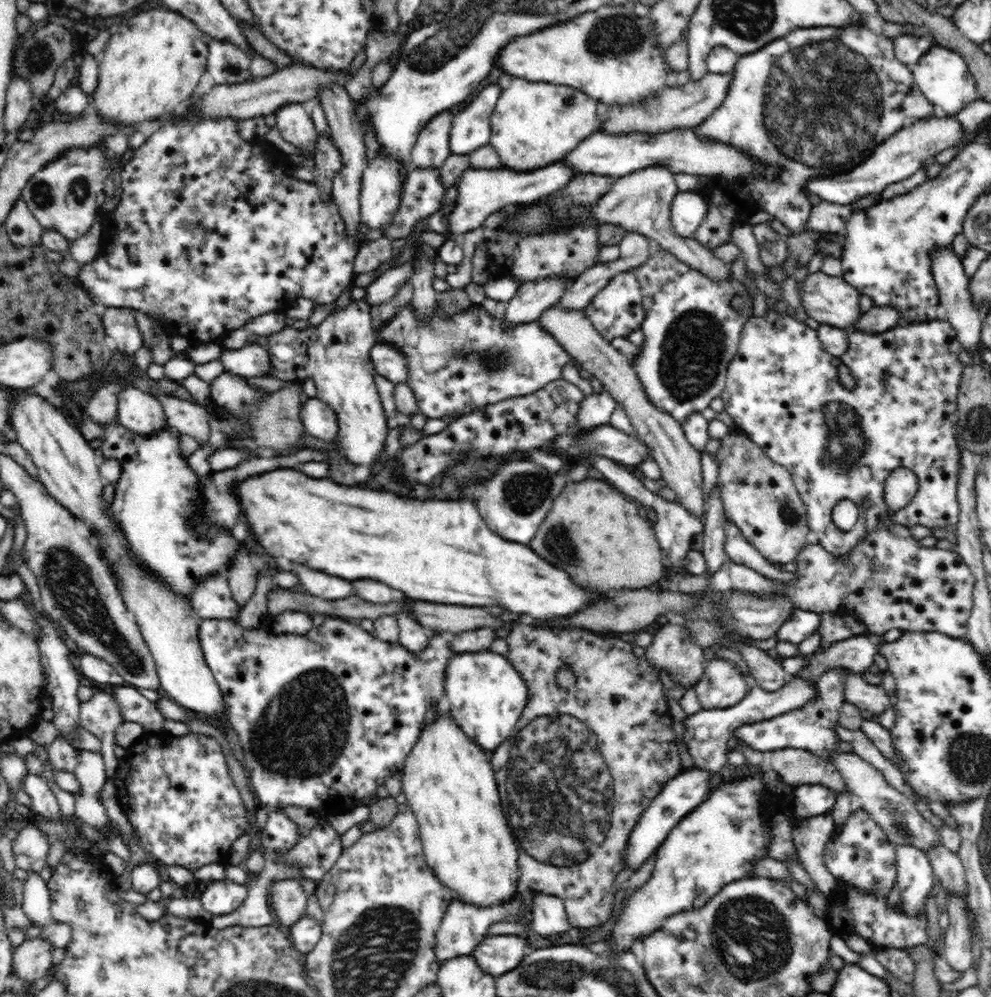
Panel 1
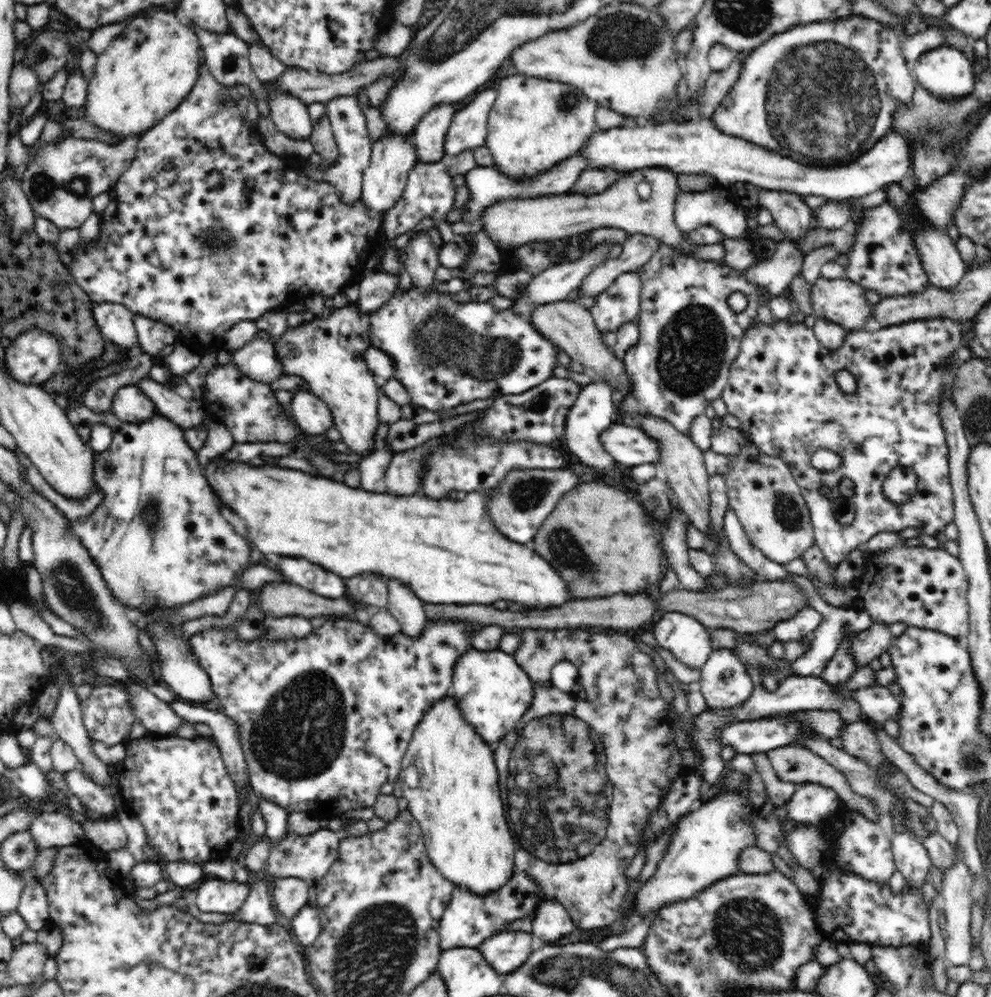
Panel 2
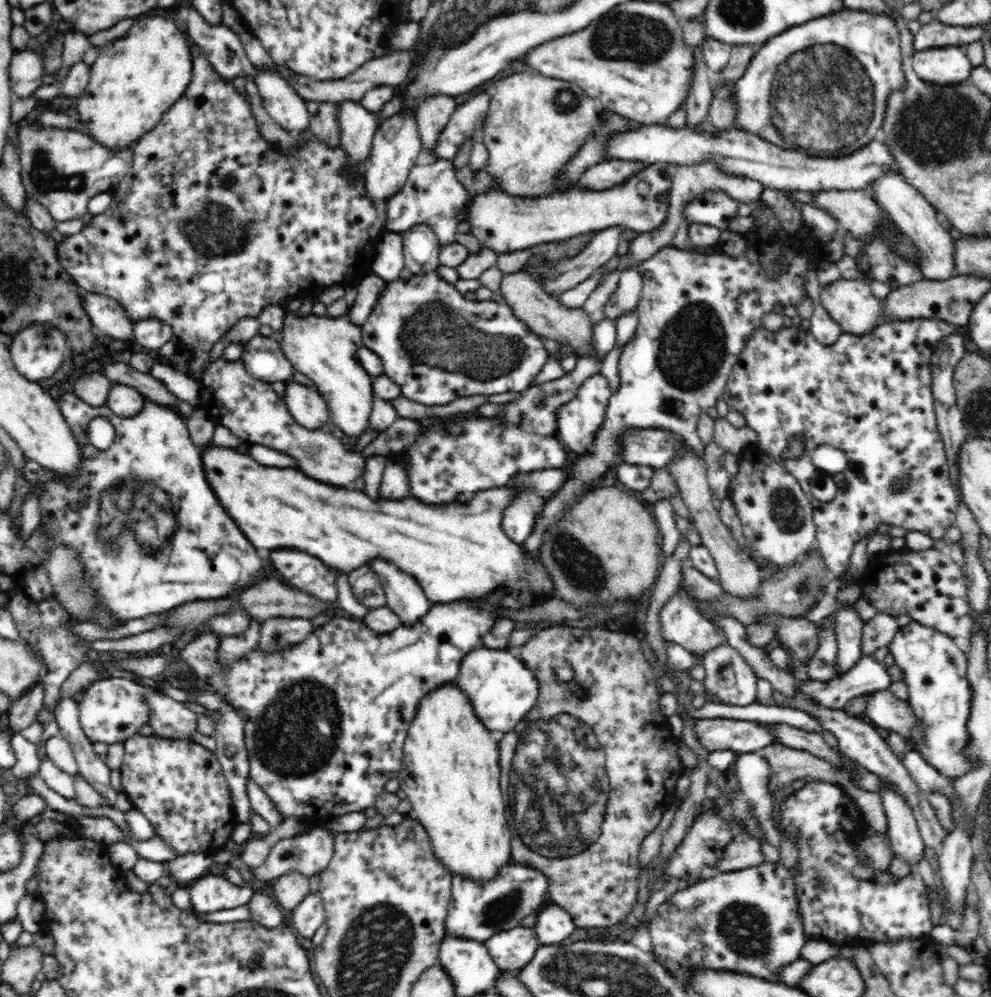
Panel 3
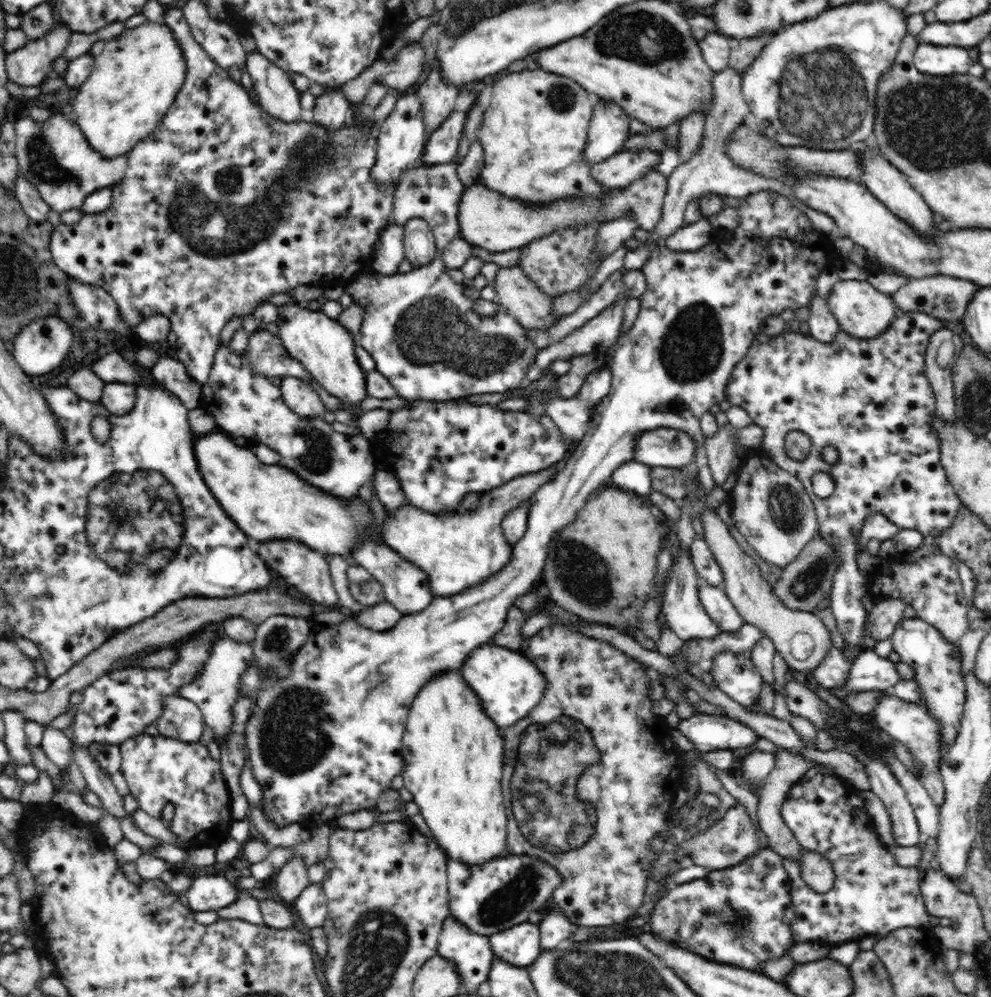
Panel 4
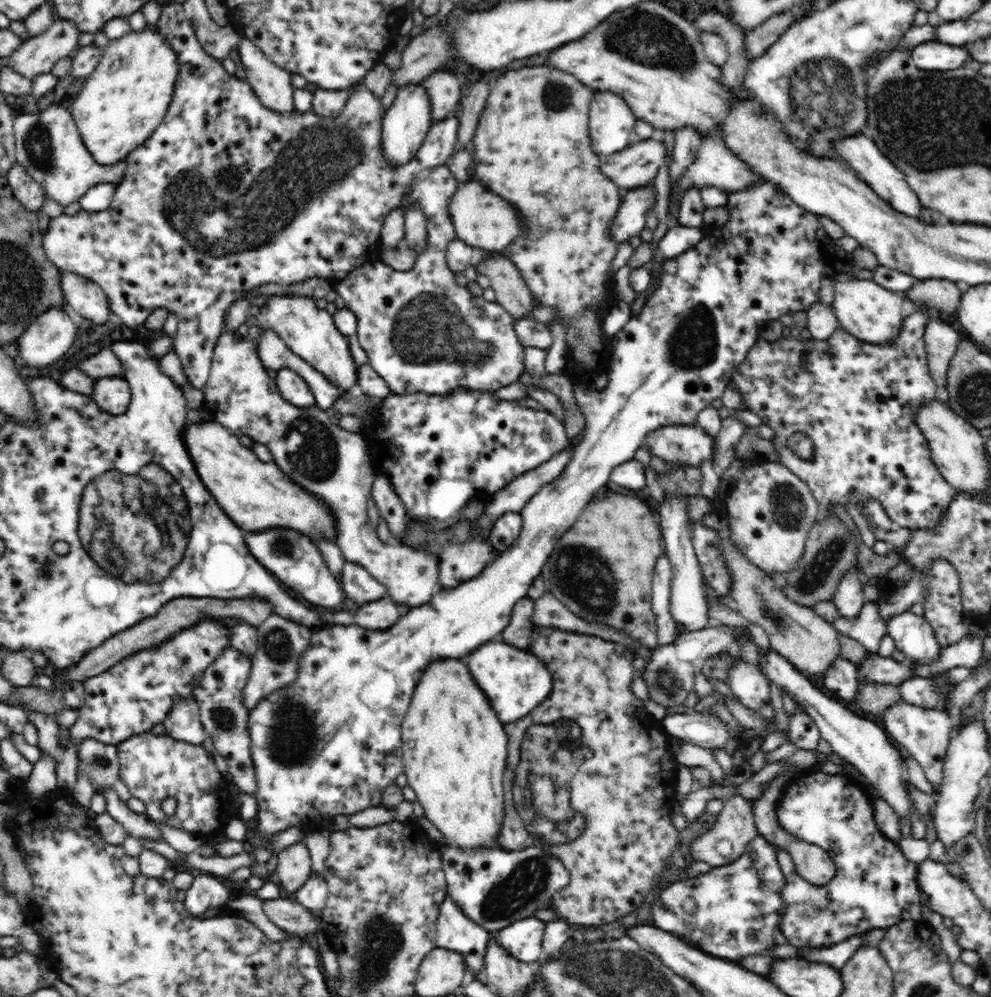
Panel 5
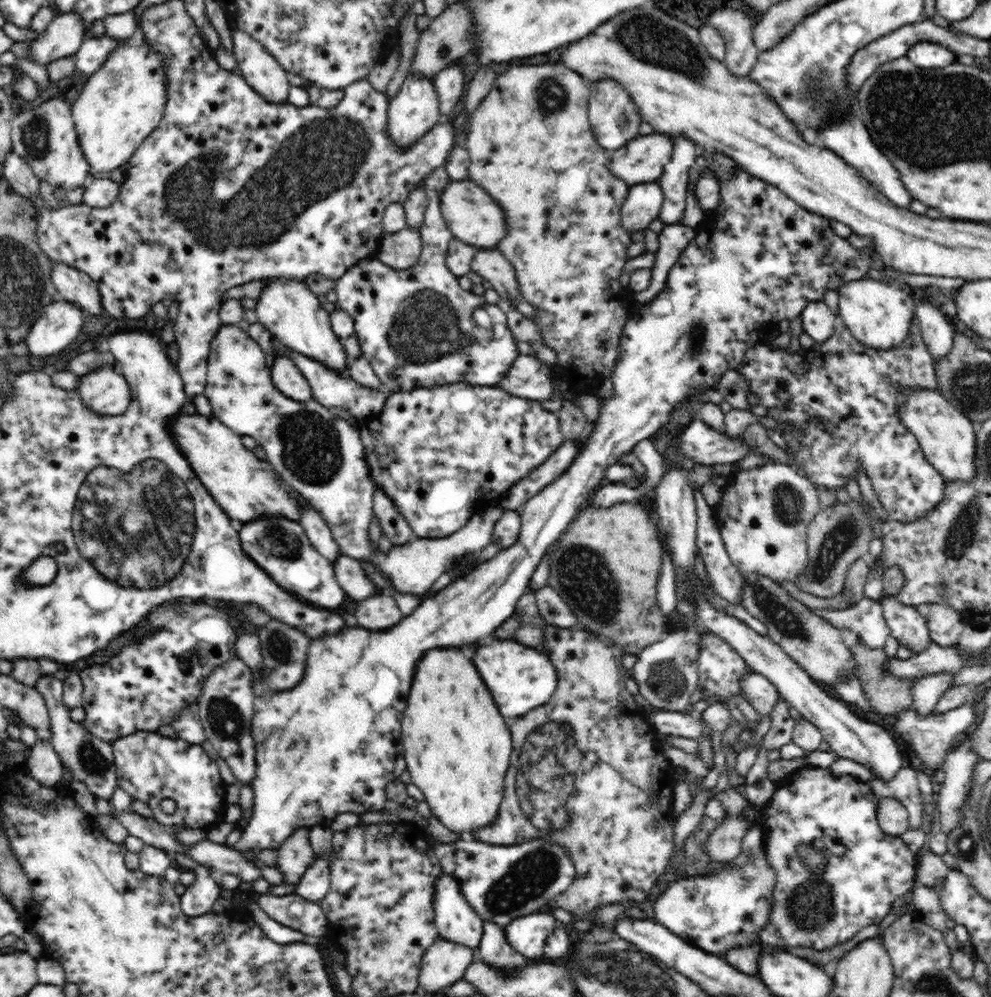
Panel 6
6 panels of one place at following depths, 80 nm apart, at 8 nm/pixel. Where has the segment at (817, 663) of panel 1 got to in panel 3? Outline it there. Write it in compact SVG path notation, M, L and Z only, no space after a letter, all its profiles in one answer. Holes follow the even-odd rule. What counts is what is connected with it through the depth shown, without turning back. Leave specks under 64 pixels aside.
M877 613L864 623L862 629L861 656L873 656L876 650L889 646L899 628L895 617Z

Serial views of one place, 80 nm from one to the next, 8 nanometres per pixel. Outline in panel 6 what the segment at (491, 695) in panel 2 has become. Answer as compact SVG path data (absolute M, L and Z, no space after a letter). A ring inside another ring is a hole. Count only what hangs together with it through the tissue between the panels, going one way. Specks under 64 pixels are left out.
M499 639L480 643L471 659L493 696L500 714L511 720L546 704L557 689L558 675L547 654L514 640Z

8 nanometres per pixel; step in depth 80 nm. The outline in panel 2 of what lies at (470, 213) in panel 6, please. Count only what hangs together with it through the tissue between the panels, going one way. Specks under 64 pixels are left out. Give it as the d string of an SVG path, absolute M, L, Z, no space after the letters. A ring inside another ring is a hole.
M646 167L622 174L610 188L598 194L548 194L539 198L501 201L484 210L480 216L484 233L500 249L513 249L523 244L540 241L566 240L575 234L599 228L617 228L630 235L640 233L655 236L662 244L676 252L694 256L694 242L682 237L673 217L675 199L679 193L677 173L660 167ZM648 184L650 196L640 198L638 186Z

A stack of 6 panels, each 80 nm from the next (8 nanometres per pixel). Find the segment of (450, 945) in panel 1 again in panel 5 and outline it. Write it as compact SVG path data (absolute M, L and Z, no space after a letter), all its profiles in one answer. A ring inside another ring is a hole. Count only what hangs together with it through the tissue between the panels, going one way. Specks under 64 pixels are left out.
M539 843L525 847L524 850L505 850L504 848L474 848L462 850L451 846L441 846L440 857L447 881L447 894L456 903L464 915L488 932L495 932L511 926L518 920L534 916L535 912L547 907L570 882L563 861L548 851L547 845Z

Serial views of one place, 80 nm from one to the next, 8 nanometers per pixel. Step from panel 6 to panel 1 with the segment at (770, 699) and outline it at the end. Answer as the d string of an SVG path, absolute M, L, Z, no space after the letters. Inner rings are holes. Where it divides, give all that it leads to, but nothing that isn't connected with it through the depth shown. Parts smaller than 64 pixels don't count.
M714 659L707 661L706 670L700 681L694 686L702 709L722 709L738 704L749 692L750 683L744 674L734 667L734 662L728 659Z

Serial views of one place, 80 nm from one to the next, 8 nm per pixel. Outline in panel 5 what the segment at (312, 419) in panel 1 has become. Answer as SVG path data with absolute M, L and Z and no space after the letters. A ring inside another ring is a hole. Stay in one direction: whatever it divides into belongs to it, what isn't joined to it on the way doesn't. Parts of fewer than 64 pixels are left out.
M282 368L276 372L275 378L282 397L292 406L310 409L316 406L317 399L311 392L308 383L296 371Z

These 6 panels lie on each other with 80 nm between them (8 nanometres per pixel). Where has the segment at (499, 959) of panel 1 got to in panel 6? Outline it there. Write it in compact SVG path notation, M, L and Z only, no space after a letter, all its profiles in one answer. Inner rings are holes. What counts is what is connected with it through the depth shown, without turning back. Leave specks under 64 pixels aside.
M536 912L516 918L504 929L508 944L528 960L543 958L548 935L560 926L550 912Z

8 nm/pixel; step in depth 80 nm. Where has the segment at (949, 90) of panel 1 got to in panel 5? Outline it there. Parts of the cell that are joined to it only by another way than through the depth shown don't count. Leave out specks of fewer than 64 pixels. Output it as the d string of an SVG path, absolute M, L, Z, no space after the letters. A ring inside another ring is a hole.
M936 40L920 43L911 49L915 67L924 71L948 71L966 67L970 55L964 47L942 44Z

